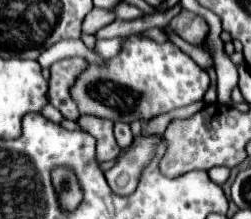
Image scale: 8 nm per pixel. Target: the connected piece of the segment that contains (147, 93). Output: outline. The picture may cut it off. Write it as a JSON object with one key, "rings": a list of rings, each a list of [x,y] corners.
{"rings":[[[131,34],[123,38],[121,52],[103,64],[89,64],[71,86],[71,98],[81,114],[91,114],[107,120],[121,120],[131,124],[133,120],[149,122],[159,114],[167,114],[175,108],[189,106],[203,100],[209,90],[209,76],[175,44],[159,44],[143,34]]]}

